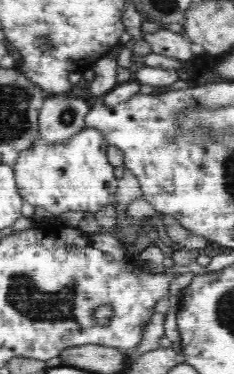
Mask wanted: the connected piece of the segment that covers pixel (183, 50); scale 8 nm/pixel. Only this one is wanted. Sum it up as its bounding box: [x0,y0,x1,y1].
[143,29,194,61]

